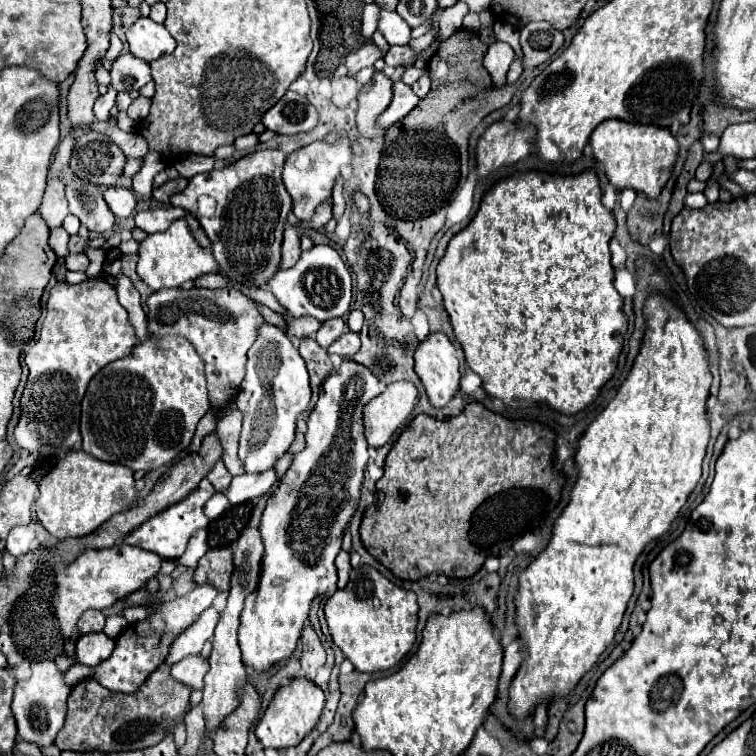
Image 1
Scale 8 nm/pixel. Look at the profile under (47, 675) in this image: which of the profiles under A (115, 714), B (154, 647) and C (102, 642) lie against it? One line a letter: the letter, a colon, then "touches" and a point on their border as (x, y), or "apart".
A: touches (65, 716)
B: touches (65, 681)
C: apart

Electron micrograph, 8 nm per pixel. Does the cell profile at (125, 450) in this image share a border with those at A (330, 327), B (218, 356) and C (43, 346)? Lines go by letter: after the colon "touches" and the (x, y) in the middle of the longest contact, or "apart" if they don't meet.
A: apart
B: touches (197, 354)
C: touches (88, 384)

